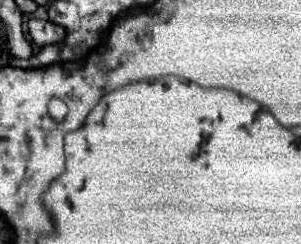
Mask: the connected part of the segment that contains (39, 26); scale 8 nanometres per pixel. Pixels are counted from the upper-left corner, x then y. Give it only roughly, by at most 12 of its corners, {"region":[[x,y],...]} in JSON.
{"region":[[30,19],[28,31],[38,47],[62,43],[64,27]]}

